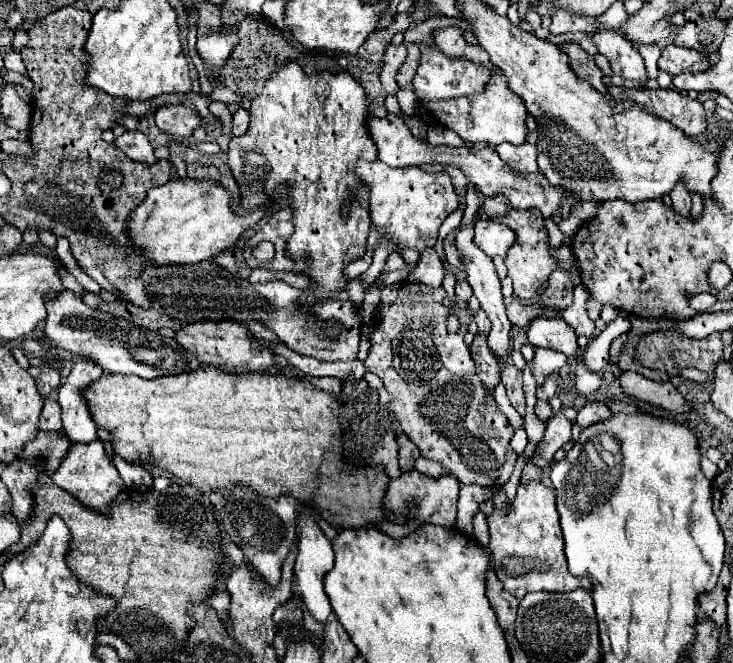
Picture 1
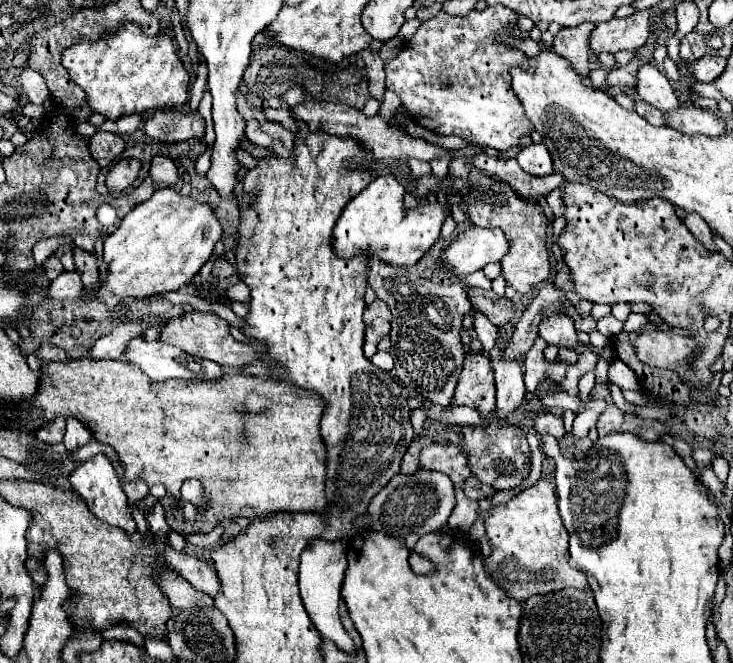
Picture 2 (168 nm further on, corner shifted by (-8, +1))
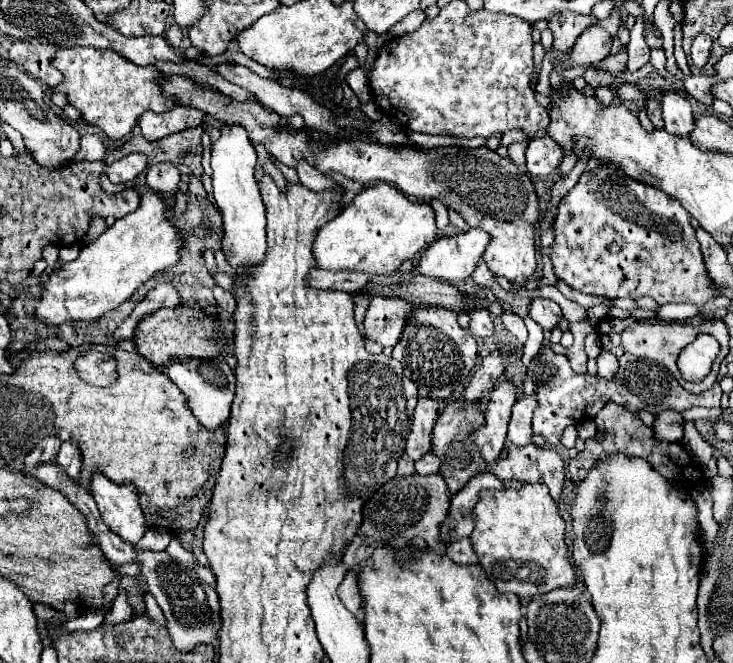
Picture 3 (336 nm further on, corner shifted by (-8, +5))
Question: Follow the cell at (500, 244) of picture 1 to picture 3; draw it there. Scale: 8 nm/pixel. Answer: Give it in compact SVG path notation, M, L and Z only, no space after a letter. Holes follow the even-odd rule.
M468 229L466 233L440 237L422 253L416 273L448 283L464 281L478 267L488 241L490 237L482 229Z

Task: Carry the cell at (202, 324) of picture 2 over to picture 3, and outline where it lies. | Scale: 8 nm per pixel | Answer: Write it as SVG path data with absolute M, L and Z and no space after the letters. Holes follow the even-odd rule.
M174 307L174 309L158 309L152 315L146 315L136 329L134 339L140 355L144 355L152 365L168 365L172 359L198 357L198 359L216 359L226 351L226 339L222 327L216 319L210 319L202 309L192 307Z

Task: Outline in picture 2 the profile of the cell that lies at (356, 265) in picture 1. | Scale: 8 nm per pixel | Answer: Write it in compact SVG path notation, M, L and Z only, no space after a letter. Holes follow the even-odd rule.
M376 257L368 259L368 267L368 287L372 287L376 297L382 299L392 311L390 353L394 357L394 373L404 385L412 387L428 401L448 407L466 359L460 331L456 331L460 327L458 321L464 319L472 309L464 293L464 283L438 285L430 279L410 275L410 271L406 271L404 267L384 265L382 261L376 261ZM442 313L446 329L450 331L442 331Z

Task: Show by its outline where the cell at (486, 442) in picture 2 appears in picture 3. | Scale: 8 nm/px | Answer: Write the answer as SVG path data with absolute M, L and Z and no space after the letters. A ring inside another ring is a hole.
M514 443L506 445L508 455L500 457L490 471L502 481L522 481L522 483L546 483L554 501L560 499L564 481L566 481L566 467L562 457L548 447L526 445L518 447Z

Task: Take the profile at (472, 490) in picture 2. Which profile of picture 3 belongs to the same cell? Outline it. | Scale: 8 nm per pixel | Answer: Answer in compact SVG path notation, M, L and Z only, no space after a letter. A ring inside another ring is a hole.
M460 397L454 399L450 405L446 405L446 409L440 413L440 417L434 425L432 451L442 461L440 475L446 479L452 495L456 495L472 477L486 471L486 463L482 461L480 453L476 451L476 447L468 439L468 433L472 433L474 429L480 429L482 425L484 425L484 413L482 413L480 405L464 405L464 401L460 401Z

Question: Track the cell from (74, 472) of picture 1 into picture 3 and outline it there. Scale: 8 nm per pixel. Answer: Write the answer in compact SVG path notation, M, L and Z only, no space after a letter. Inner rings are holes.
M94 471L90 493L98 503L102 521L124 541L136 545L146 531L146 519L138 505L136 489L132 485L116 485L100 471Z

